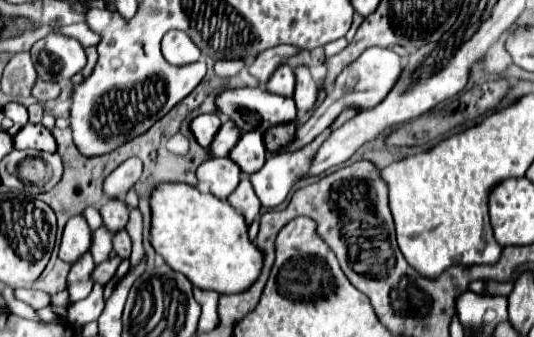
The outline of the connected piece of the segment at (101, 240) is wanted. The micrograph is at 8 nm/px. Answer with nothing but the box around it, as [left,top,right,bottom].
[91,227,113,265]

